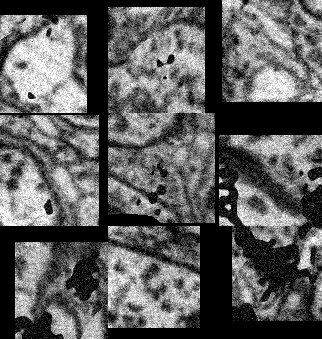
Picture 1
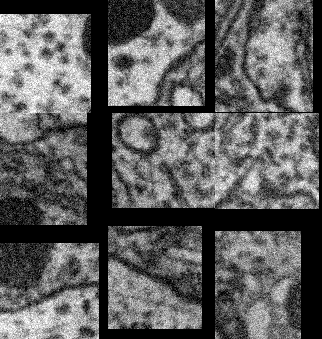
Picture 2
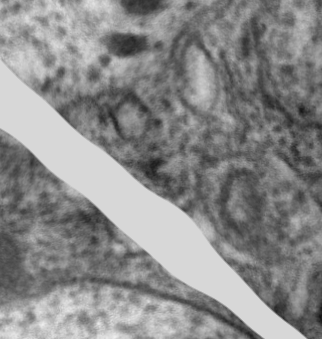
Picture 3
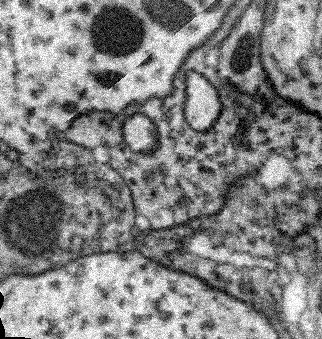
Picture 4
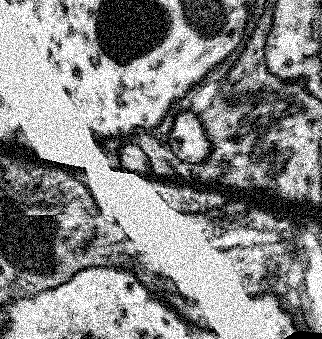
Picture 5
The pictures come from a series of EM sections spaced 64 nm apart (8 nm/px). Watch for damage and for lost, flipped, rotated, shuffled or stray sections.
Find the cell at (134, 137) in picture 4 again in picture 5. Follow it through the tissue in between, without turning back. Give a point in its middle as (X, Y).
(134, 160)

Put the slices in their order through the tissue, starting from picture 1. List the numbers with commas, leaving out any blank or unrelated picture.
1, 3, 4, 2, 5

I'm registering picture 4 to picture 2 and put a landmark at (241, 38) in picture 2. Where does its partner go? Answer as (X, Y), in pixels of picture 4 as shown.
(262, 27)

